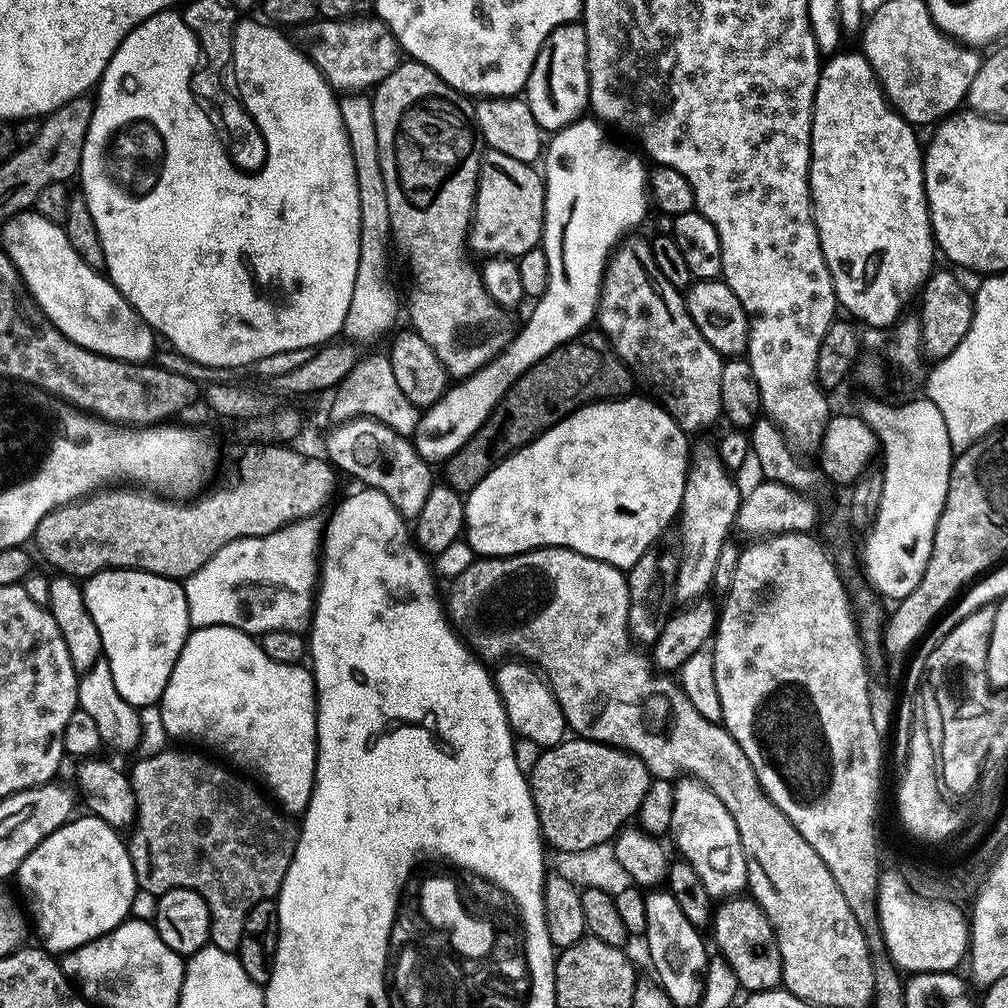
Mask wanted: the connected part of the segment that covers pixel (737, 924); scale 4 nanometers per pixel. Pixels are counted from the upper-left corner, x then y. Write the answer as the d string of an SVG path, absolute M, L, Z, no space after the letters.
M748 894L721 899L719 904L720 909L716 908L714 912L716 944L720 947L717 949L733 968L739 987L749 993L777 987L784 974L784 963L780 960L780 947L776 941L778 932L773 921Z

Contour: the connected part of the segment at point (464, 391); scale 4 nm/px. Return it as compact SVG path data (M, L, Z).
M581 118L574 121L573 124L568 124L565 128L561 128L559 132L555 133L547 141L546 151L542 156L542 176L546 181L546 187L544 189L544 234L542 237L542 247L546 258L548 259L548 285L546 290L542 293L541 296L535 301L536 304L532 308L532 313L528 316L528 321L524 324L524 329L520 333L513 335L509 339L508 343L500 349L499 356L495 356L492 360L488 361L488 372L481 372L479 369L480 376L476 375L476 380L472 380L469 376L463 377L459 382L453 383L449 387L448 391L452 393L452 408L480 408L480 420L483 424L488 423L487 416L484 415L484 412L487 412L491 416L493 410L496 409L496 405L499 404L502 397L508 395L508 391L514 386L514 382L522 374L527 372L538 363L543 356L550 354L555 348L560 344L565 344L568 340L573 340L574 337L581 335L589 327L588 324L597 319L598 309L600 307L600 294L601 289L604 287L604 277L605 273L608 270L610 263L610 257L613 255L614 249L625 239L623 237L627 232L632 232L640 223L644 220L644 215L648 212L648 204L650 208L650 172L644 169L644 164L631 152L628 148L619 148L610 137L604 133L605 125L601 123L599 119L591 118Z

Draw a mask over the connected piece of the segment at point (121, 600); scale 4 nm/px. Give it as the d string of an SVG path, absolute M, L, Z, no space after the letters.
M107 568L104 572L96 572L87 577L82 587L86 610L90 610L94 626L98 626L104 647L102 656L108 661L114 686L118 686L118 694L137 710L155 705L166 690L166 682L170 682L170 674L178 662L182 646L188 641L190 625L183 583L168 580L158 574L140 572L136 568Z

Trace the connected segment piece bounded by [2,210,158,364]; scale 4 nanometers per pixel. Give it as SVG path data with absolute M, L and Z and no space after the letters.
M36 210L19 212L3 221L3 251L20 271L21 278L36 304L59 332L70 342L91 352L142 364L153 359L157 333L128 305L126 297L70 246L70 238L57 221L41 216Z

